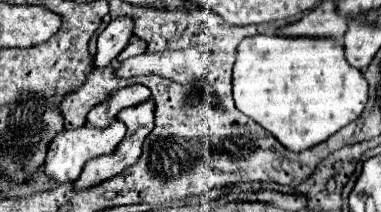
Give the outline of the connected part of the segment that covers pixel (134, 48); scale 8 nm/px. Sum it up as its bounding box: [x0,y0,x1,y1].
[118,38,146,62]

